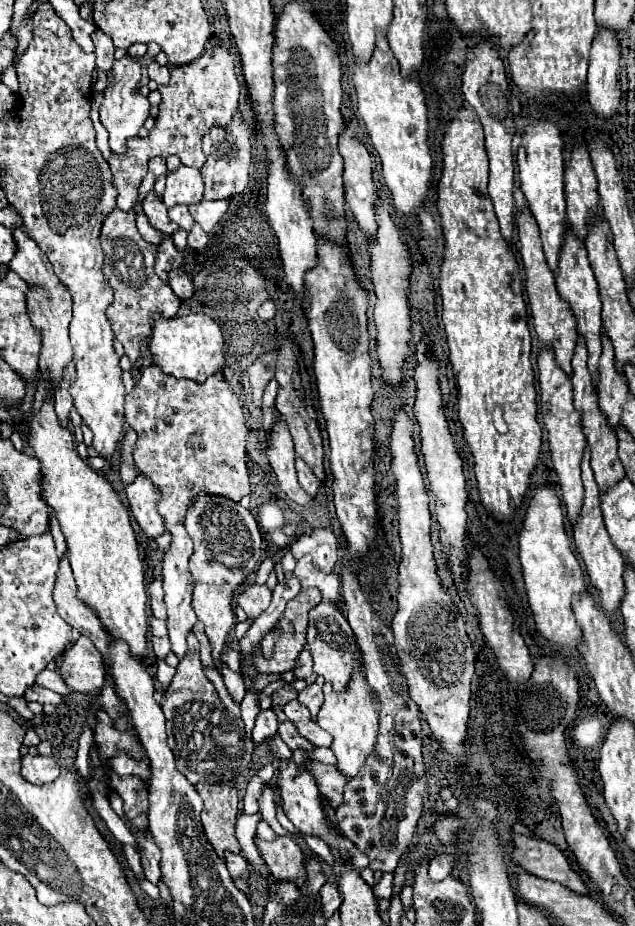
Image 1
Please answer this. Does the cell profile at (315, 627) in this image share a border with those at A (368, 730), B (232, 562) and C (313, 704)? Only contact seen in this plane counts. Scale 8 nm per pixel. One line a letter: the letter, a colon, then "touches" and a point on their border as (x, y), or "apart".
A: touches (348, 684)
B: apart
C: touches (322, 677)

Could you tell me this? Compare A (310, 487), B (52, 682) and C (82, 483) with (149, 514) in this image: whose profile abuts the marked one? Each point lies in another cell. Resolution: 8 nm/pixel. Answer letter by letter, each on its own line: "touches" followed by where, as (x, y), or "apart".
A: apart
B: apart
C: touches (128, 509)

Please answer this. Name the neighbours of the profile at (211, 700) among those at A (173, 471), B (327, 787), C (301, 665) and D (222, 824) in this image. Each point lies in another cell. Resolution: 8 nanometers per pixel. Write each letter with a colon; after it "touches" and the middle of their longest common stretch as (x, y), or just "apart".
A: touches (186, 645)
B: apart
C: apart
D: touches (214, 783)

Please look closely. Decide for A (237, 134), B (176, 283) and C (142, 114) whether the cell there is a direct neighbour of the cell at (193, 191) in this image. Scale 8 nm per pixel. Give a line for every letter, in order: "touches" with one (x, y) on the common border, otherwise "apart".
A: touches (203, 183)
B: apart
C: apart

